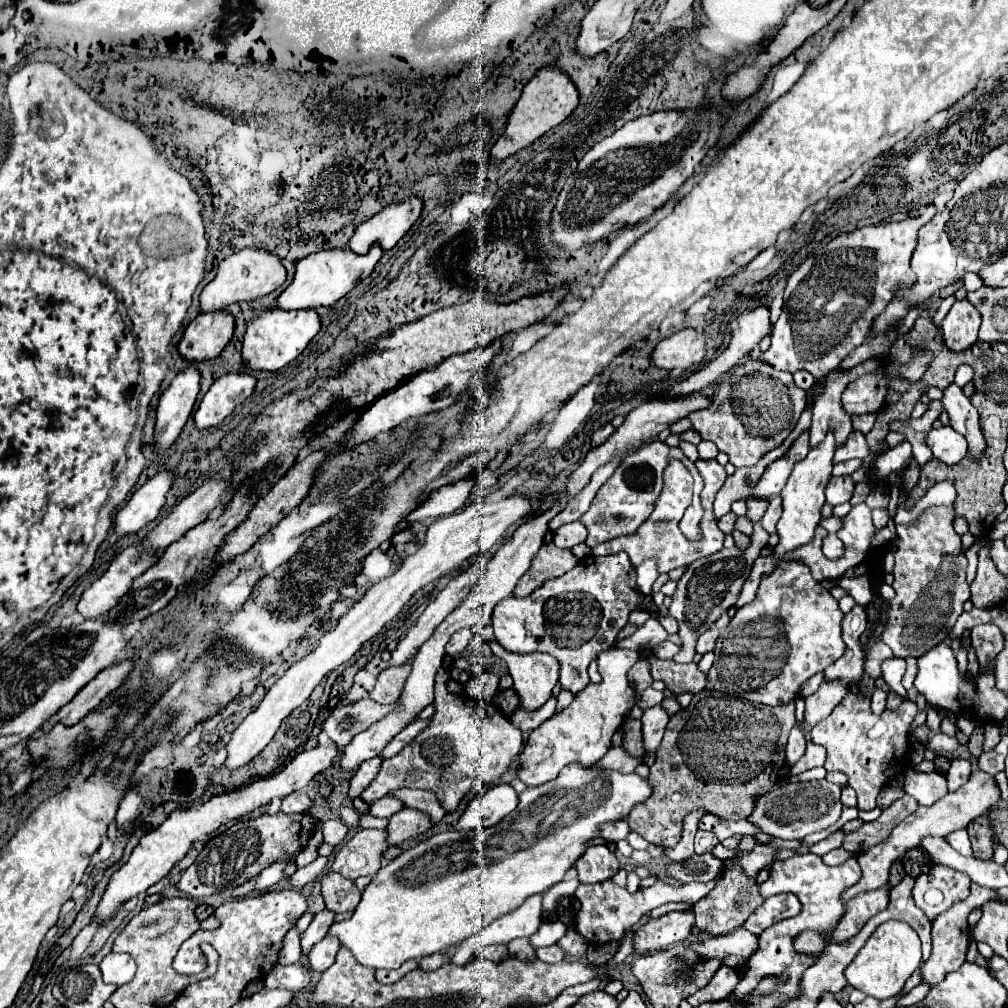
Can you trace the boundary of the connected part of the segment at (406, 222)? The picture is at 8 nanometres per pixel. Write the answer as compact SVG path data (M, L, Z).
M411 195L401 203L387 205L385 209L381 209L381 213L373 215L369 221L357 227L355 235L349 241L349 247L359 255L367 253L367 249L373 247L375 241L381 243L385 251L393 249L397 241L419 219L421 209L423 209L423 199L417 195Z

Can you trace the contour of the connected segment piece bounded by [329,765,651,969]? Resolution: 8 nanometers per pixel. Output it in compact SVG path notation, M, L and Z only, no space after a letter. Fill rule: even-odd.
M567 765L551 783L525 789L519 795L517 809L499 825L463 833L443 831L383 865L361 893L353 915L347 921L333 923L329 935L339 937L341 945L351 949L355 959L371 969L397 969L407 959L421 959L445 951L489 927L501 915L517 909L527 897L545 893L563 881L565 873L585 853L587 843L599 835L601 823L627 819L633 807L645 803L649 797L649 781L635 773L601 773L601 769L585 765Z

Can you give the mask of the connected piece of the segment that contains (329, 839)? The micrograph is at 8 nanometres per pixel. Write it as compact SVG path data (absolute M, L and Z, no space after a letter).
M331 819L331 821L325 821L323 823L323 841L325 843L329 843L329 845L341 845L343 843L343 839L345 839L345 835L351 831L351 827L347 827L345 823L341 823L341 821L335 821L335 819Z

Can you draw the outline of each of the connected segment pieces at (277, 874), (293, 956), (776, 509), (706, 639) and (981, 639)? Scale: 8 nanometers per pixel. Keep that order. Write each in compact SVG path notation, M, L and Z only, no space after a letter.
M279 861L267 869L261 871L261 875L255 879L255 891L259 893L265 893L267 889L271 889L273 885L277 885L281 879L283 879L283 869L289 861Z
M291 929L285 935L285 947L281 951L279 965L289 965L289 963L299 961L299 957L301 957L301 943L299 943L299 939L301 939L301 935L295 929Z
M777 495L777 497L773 497L773 501L769 501L769 507L767 507L767 511L765 511L763 519L761 519L761 525L765 527L767 533L775 533L777 531L775 525L779 521L779 517L781 517L781 497Z
M711 627L707 633L703 633L703 635L699 637L699 641L697 641L697 653L703 655L703 653L713 651L717 637L719 637L719 629L717 629L717 627Z
M977 625L971 631L971 645L977 651L977 659L985 665L989 659L995 659L1005 645L1005 635L997 625Z

